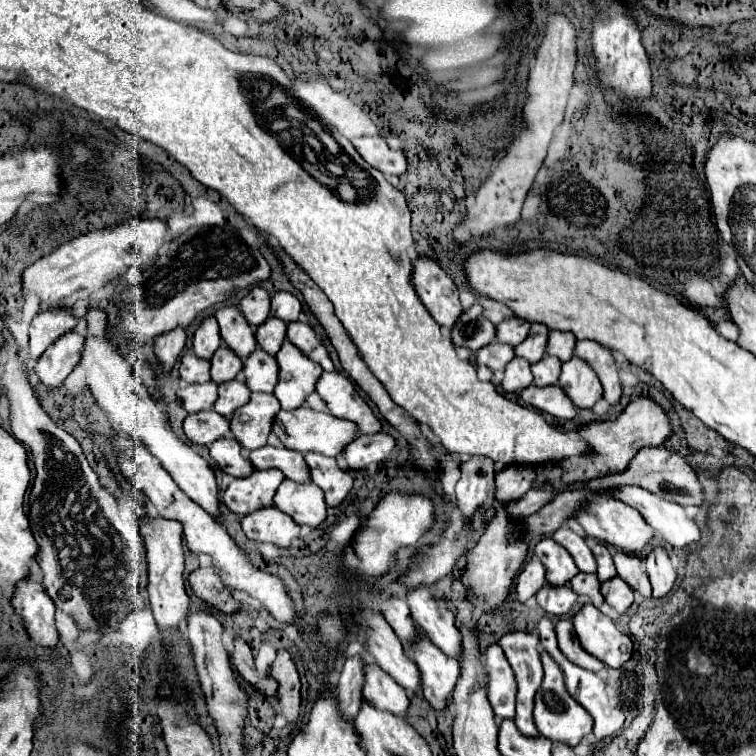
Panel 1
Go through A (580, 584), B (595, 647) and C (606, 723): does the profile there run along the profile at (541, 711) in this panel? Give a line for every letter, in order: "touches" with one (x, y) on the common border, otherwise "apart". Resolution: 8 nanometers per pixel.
A: apart
B: apart
C: touches (566, 689)

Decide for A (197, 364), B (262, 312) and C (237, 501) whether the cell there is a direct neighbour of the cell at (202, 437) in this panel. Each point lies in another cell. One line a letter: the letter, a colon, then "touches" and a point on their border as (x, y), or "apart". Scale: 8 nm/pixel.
A: apart
B: apart
C: apart

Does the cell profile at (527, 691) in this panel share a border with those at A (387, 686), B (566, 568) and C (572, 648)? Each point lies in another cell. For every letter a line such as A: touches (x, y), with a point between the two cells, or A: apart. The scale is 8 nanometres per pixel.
A: apart
B: apart
C: apart

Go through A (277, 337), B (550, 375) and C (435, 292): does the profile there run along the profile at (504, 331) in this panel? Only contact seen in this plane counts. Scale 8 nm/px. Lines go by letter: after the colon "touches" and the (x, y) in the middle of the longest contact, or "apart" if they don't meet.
A: apart
B: apart
C: apart

